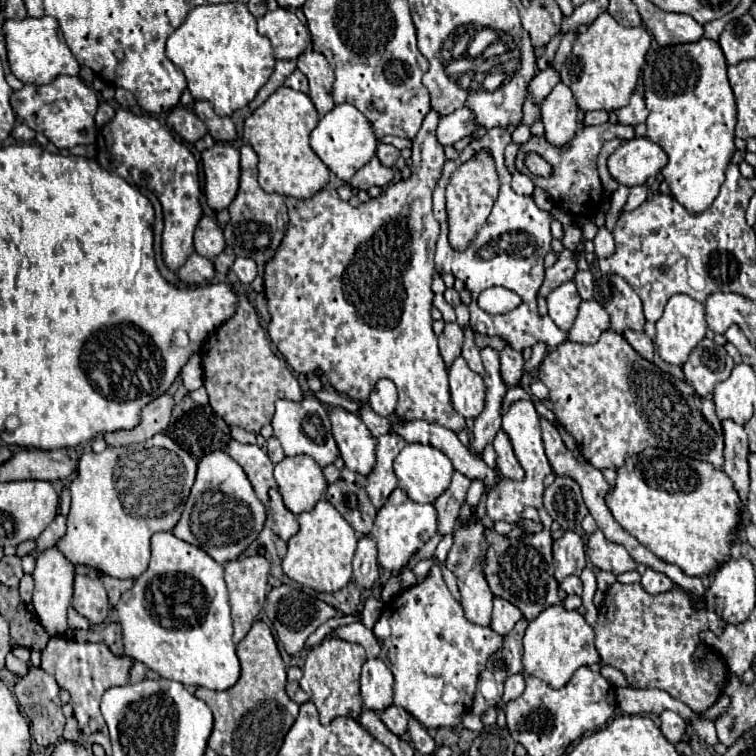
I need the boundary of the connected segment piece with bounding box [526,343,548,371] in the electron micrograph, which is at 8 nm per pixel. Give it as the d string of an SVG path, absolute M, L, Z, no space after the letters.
M536 343L534 347L532 347L532 357L526 361L526 371L530 371L530 369L536 369L540 363L542 363L542 359L544 359L544 355L546 355L546 345L544 343Z

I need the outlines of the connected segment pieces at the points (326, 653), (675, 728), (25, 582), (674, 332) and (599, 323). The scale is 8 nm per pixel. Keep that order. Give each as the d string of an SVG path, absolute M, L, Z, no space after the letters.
M326 637L320 645L312 647L306 657L304 675L300 679L300 687L310 695L314 705L318 707L320 721L326 725L336 717L352 717L358 719L362 713L362 697L360 697L360 667L366 661L366 653L360 645L348 643L338 637Z
M666 709L660 713L660 729L662 729L664 737L676 745L686 731L686 721L682 721L682 717L678 717L678 713Z
M24 575L20 579L20 597L24 603L30 603L32 599L32 591L34 591L34 581L32 581L32 575Z
M674 295L656 323L658 355L672 365L684 365L688 353L706 333L704 305L688 295Z
M582 301L578 307L578 317L574 321L574 327L568 331L568 341L576 343L594 343L598 341L600 333L610 327L610 319L606 317L606 311L594 301Z

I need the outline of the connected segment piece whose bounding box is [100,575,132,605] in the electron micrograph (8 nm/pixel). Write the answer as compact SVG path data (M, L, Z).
M100 575L106 591L108 591L108 599L110 599L110 605L116 605L120 595L130 589L132 581L130 579L116 579L116 577L110 577L110 575Z

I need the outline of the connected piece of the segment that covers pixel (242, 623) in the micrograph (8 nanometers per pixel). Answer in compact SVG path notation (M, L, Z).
M262 555L254 557L240 557L234 561L226 563L226 585L230 593L230 607L232 607L232 623L234 623L234 643L240 643L246 633L250 631L252 623L258 619L264 603L266 603L266 593L268 593L268 571L270 563Z

